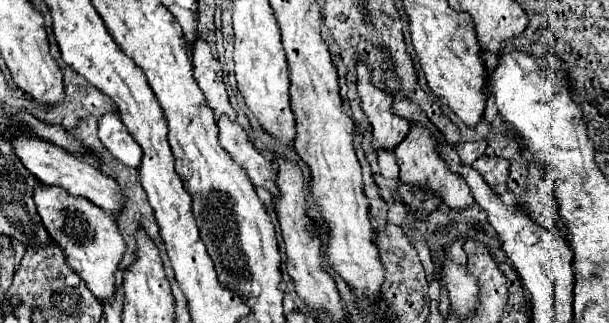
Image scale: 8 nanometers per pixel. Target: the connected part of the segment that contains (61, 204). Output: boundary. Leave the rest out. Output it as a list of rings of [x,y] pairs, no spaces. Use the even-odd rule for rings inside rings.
[[[39,186],[33,194],[37,212],[43,220],[43,226],[47,228],[51,240],[63,248],[67,256],[67,264],[81,276],[81,280],[87,284],[87,288],[99,298],[99,302],[105,306],[113,302],[115,296],[115,270],[119,268],[123,254],[127,250],[123,236],[119,234],[119,228],[115,220],[103,212],[99,206],[89,202],[81,196],[71,196],[63,188],[55,186]]]

